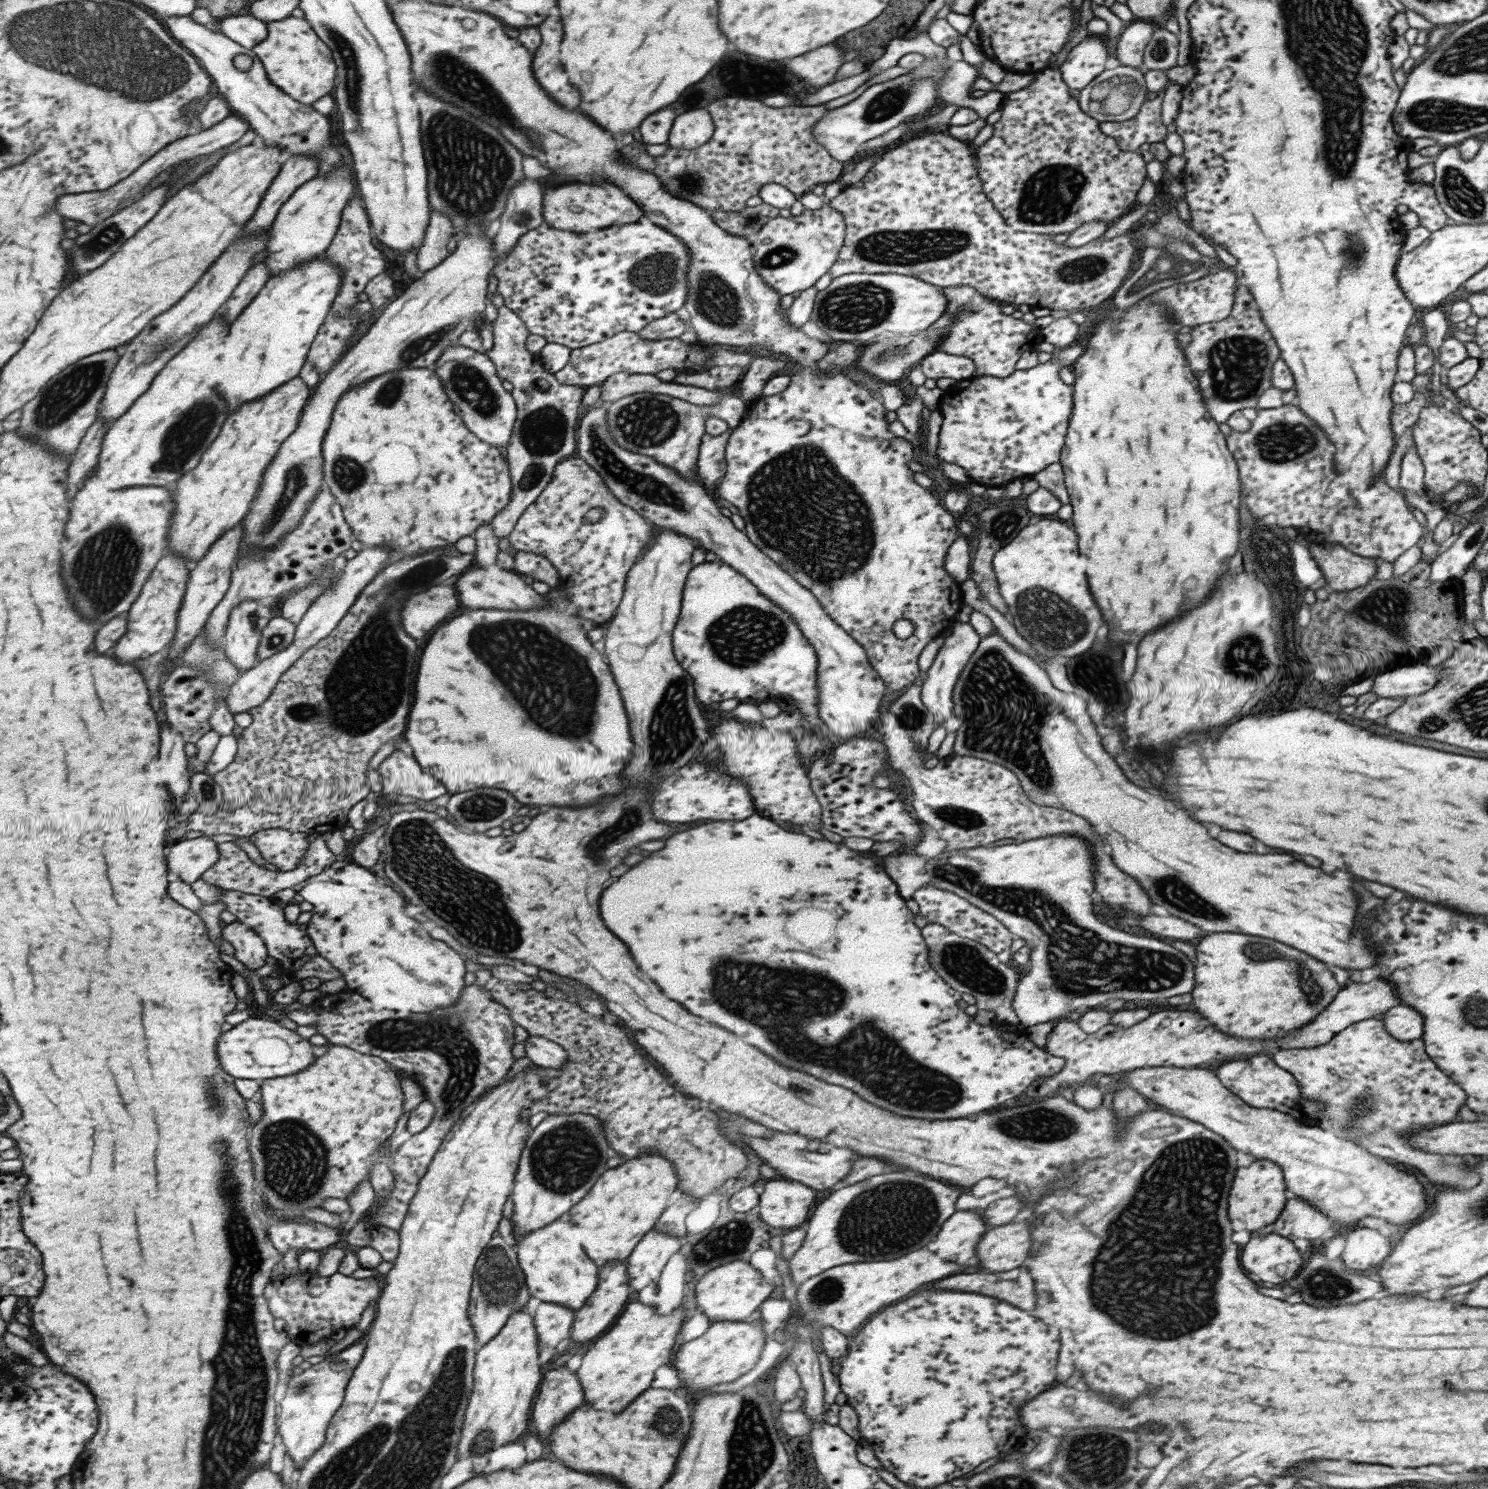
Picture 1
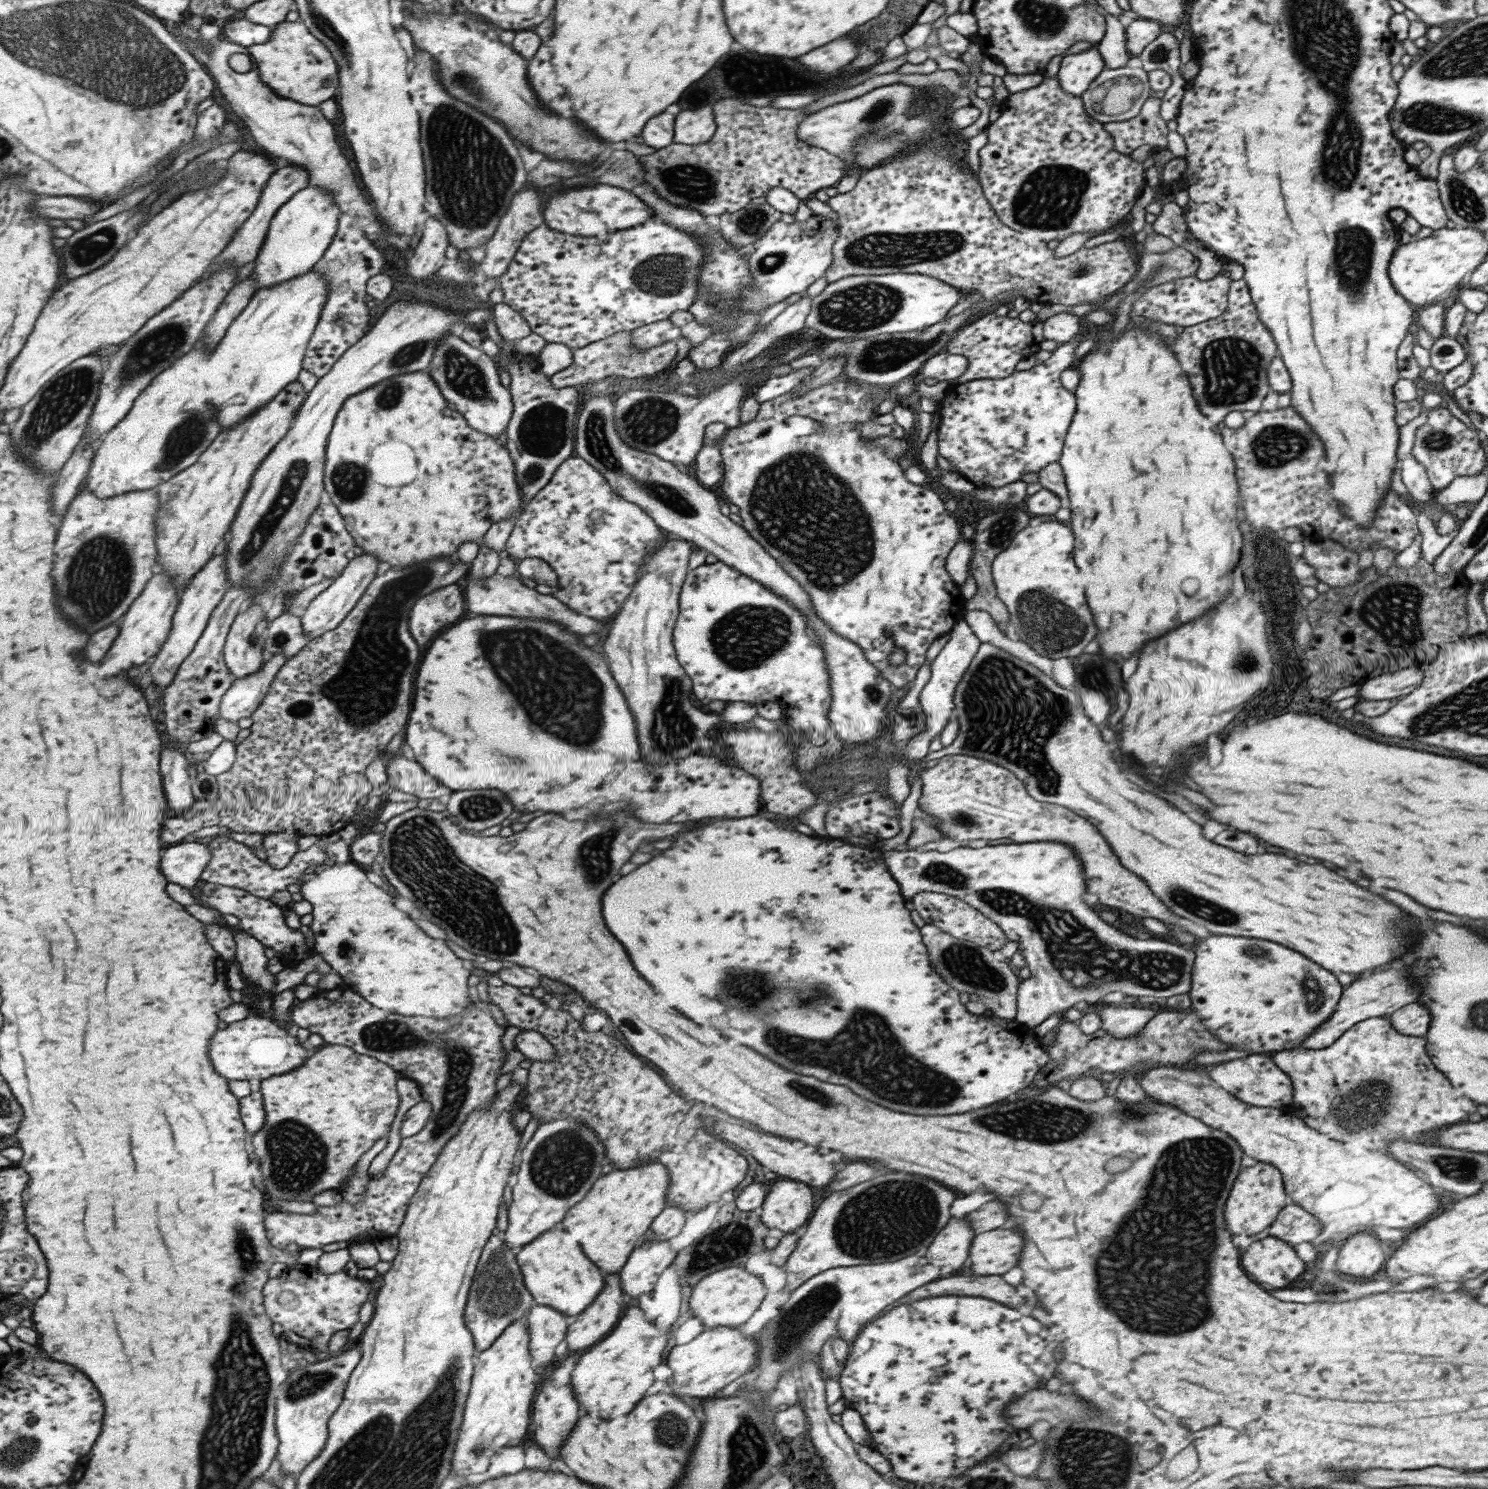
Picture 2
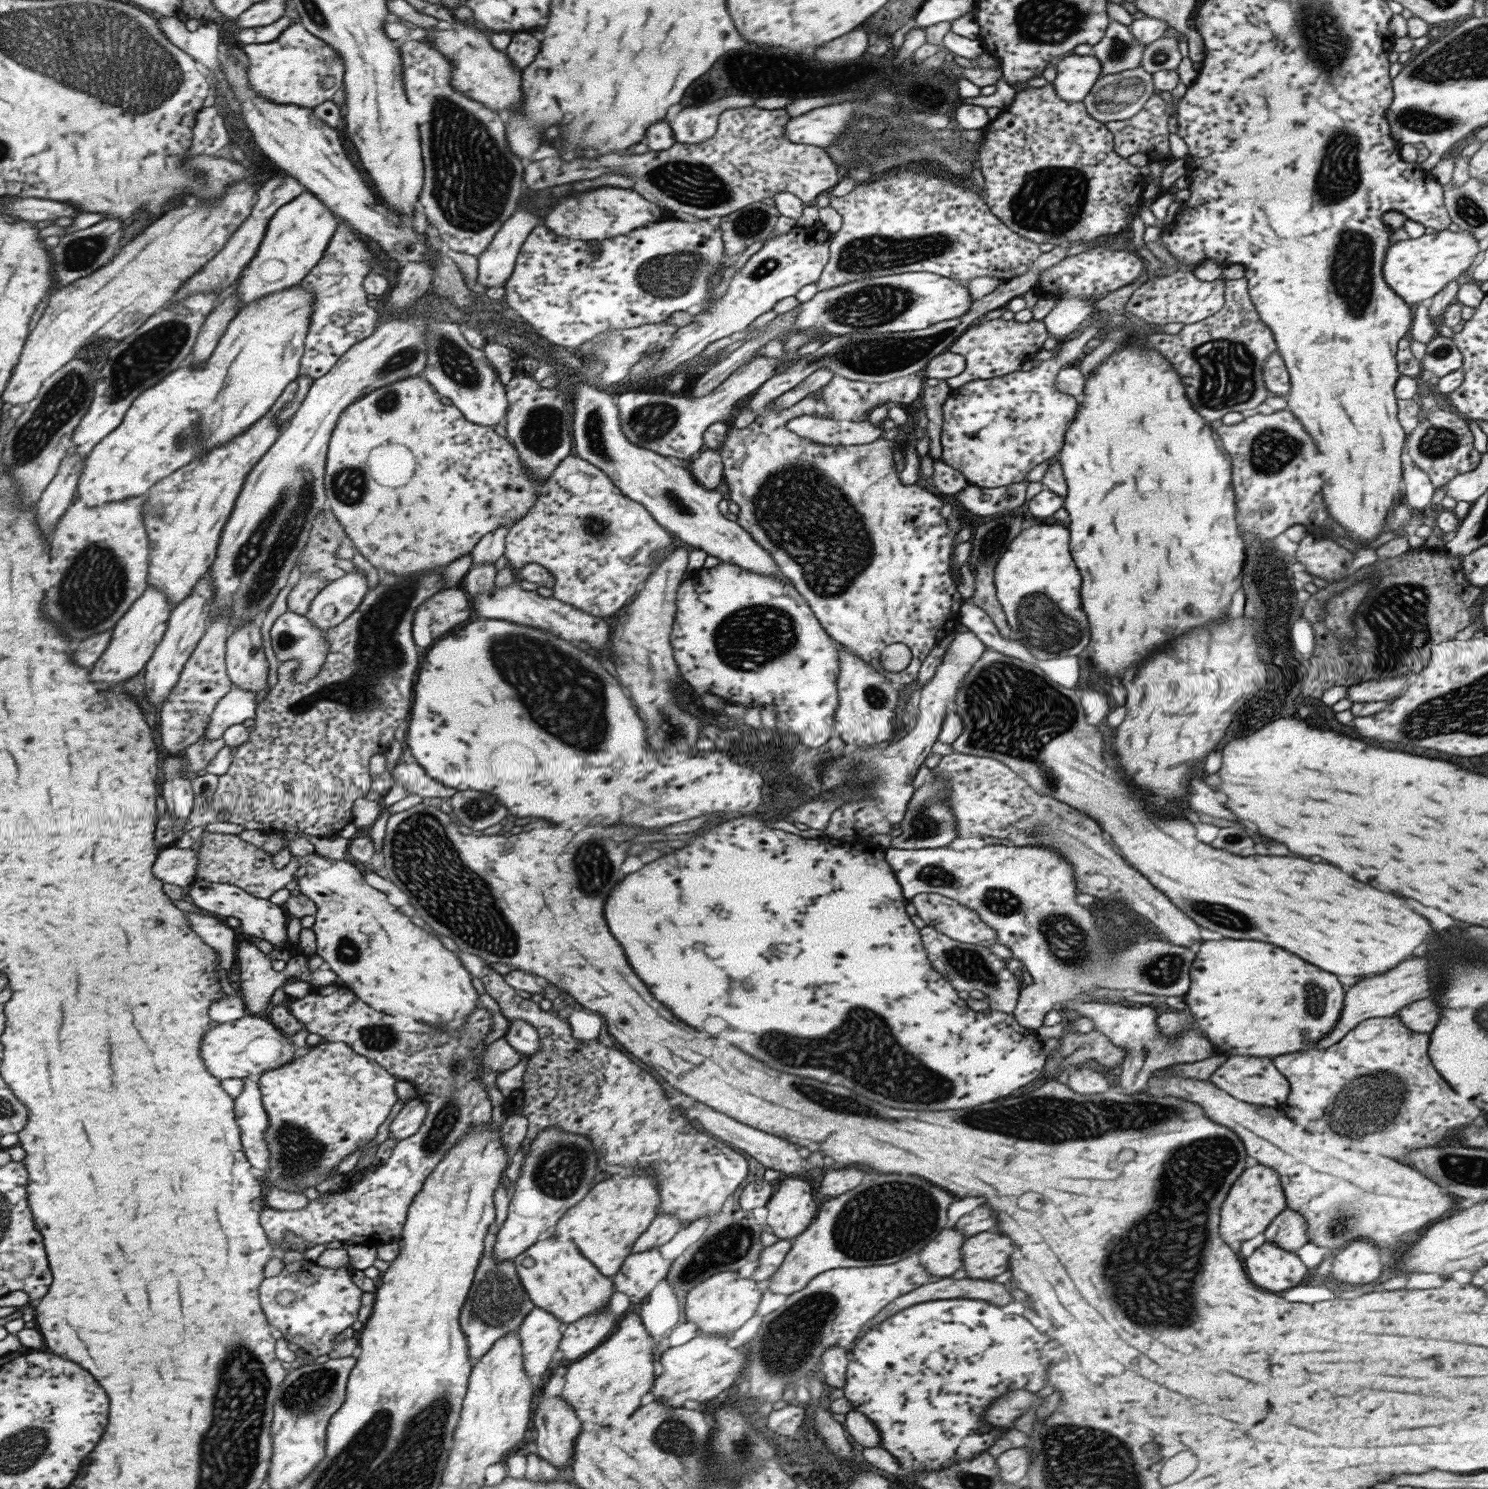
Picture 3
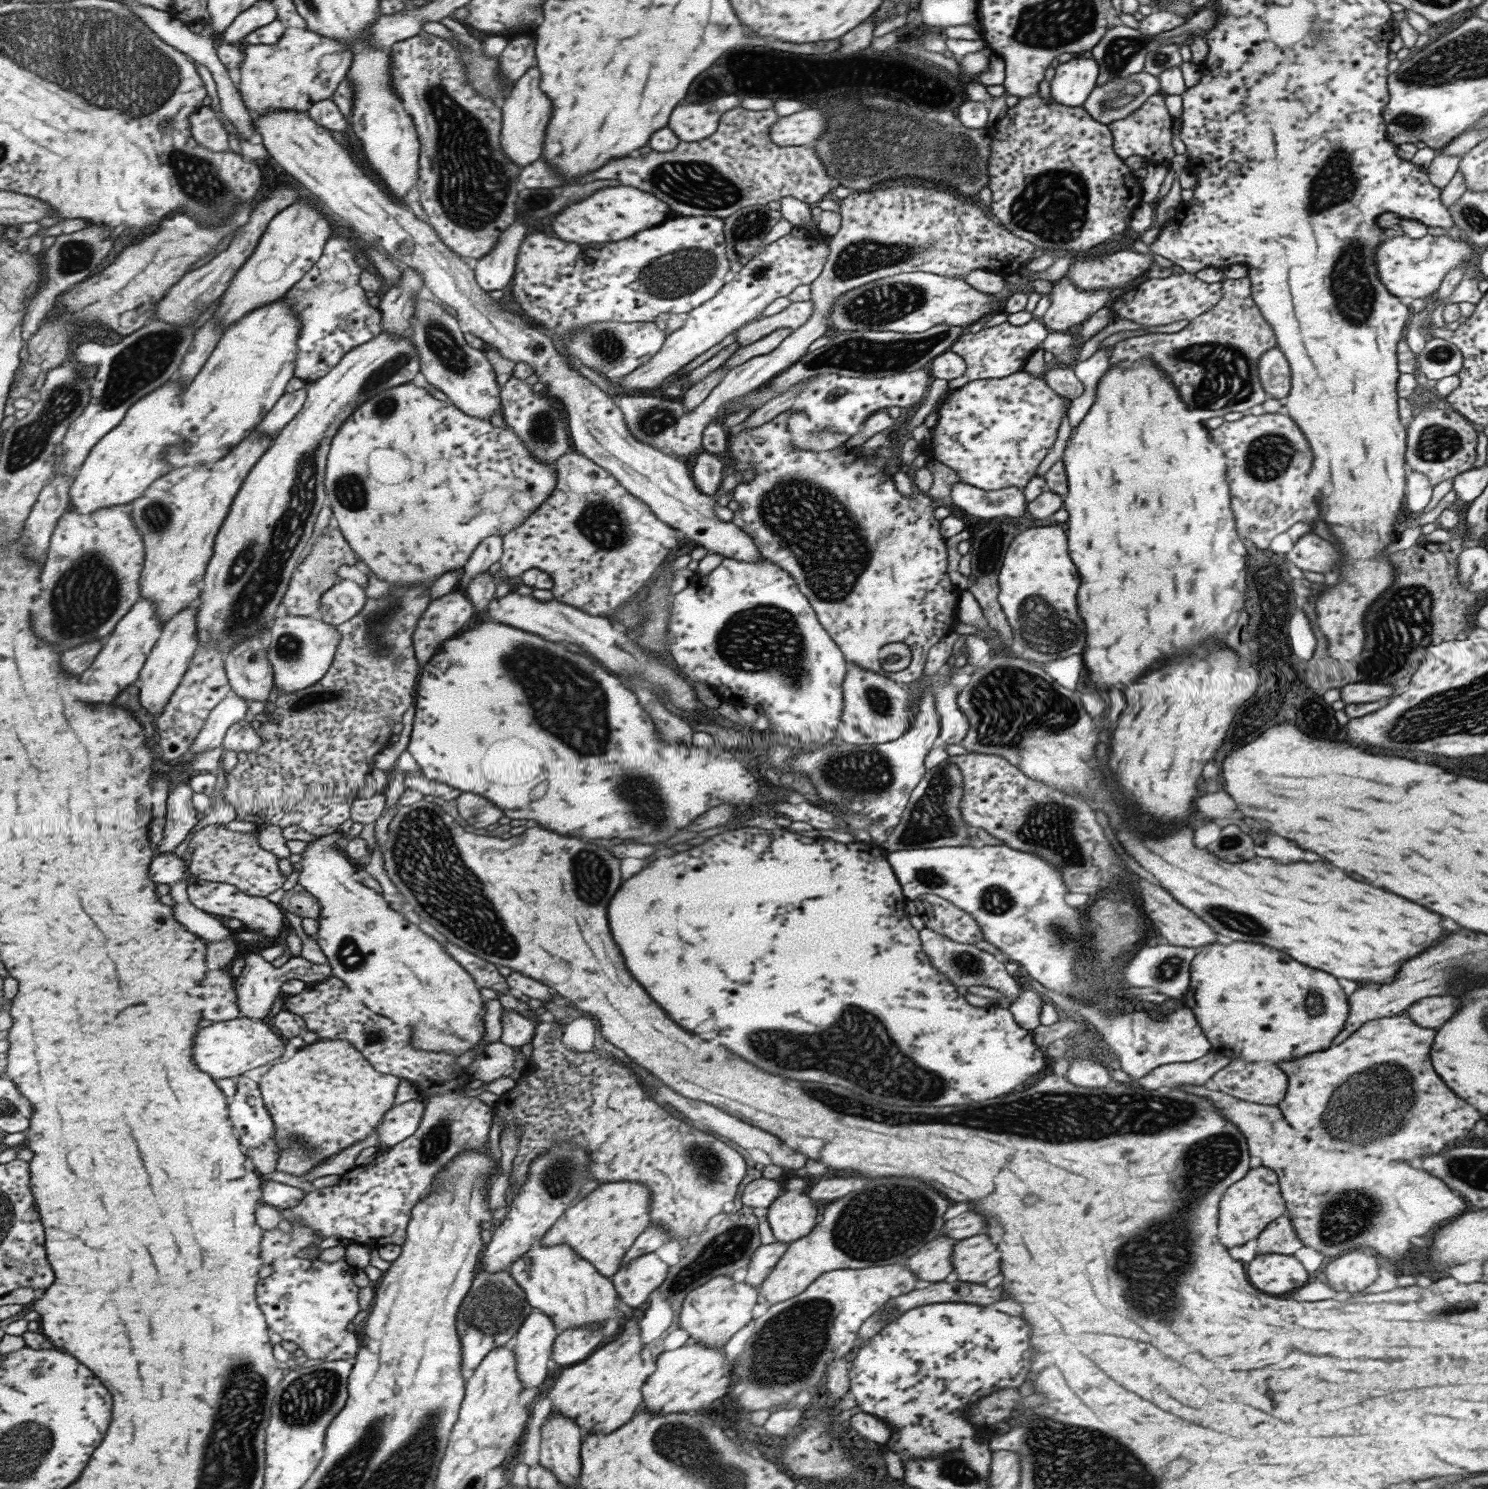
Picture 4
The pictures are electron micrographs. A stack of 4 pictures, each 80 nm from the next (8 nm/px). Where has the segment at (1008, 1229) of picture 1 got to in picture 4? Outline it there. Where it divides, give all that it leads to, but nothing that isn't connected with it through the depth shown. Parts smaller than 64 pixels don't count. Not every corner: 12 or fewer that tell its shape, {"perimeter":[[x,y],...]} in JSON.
{"perimeter":[[985,1234],[955,1241],[957,1280],[983,1284],[999,1274],[997,1250]]}

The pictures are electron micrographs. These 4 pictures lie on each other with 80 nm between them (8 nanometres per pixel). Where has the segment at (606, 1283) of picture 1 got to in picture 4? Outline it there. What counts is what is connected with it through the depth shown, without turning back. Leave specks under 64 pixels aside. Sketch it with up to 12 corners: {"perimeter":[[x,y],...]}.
{"perimeter":[[603,1326],[561,1330],[553,1364],[585,1360],[601,1343]]}

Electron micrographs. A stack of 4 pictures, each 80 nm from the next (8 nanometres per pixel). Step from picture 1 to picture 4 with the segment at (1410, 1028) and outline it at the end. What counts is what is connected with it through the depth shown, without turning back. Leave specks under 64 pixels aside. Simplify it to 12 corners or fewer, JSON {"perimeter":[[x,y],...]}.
{"perimeter":[[1451,996],[1421,998],[1403,1014],[1437,1030],[1457,1010]]}

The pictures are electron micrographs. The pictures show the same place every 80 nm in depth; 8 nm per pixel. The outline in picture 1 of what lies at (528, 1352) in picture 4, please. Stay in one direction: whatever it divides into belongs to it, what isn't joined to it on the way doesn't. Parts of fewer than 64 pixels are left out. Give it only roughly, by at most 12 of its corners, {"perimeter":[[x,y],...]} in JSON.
{"perimeter":[[541,1301],[532,1319],[539,1352],[569,1338],[574,1310]]}

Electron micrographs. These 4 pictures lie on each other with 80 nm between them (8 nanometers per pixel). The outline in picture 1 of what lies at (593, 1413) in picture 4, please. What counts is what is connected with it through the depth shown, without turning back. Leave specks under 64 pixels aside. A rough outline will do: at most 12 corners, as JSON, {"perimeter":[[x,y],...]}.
{"perimeter":[[626,1303],[574,1372],[618,1413],[667,1365],[684,1306]]}

